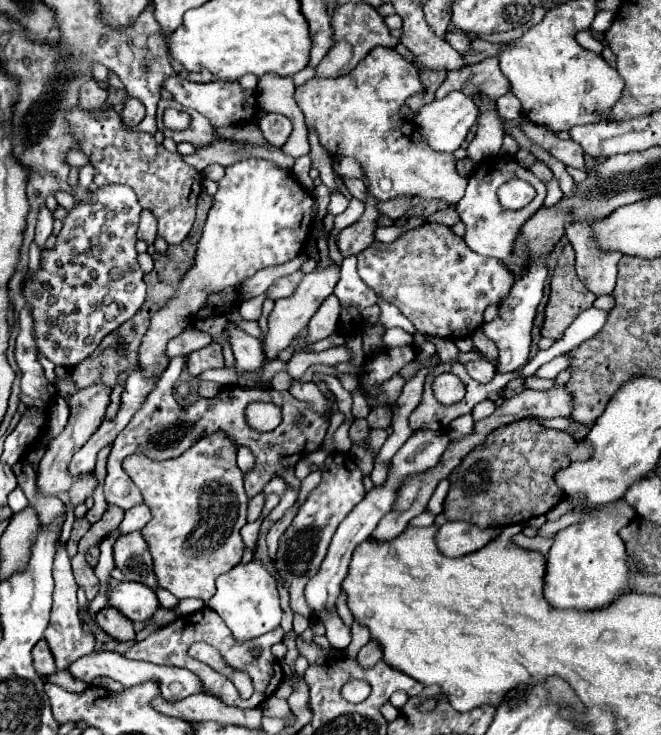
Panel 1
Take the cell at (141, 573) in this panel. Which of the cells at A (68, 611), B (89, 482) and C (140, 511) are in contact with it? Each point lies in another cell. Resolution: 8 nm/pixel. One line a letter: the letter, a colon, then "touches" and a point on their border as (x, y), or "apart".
A: apart
B: apart
C: touches (131, 532)

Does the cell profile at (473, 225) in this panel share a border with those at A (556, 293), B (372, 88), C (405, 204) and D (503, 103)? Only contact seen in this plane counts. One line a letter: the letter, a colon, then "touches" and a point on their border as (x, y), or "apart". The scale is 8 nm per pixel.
A: apart
B: touches (463, 194)
C: apart
D: apart

